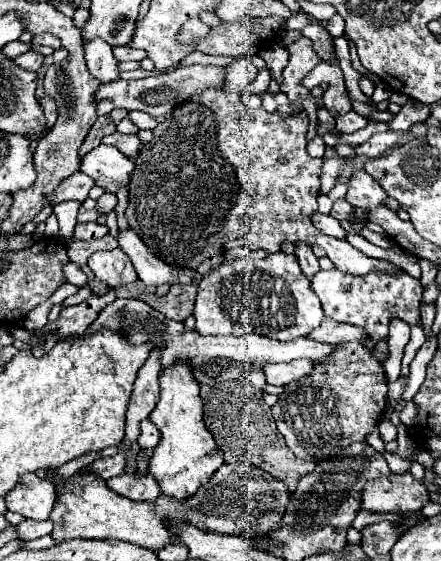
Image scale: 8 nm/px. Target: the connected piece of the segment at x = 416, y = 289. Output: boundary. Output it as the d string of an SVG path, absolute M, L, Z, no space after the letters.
M330 269L330 271L318 271L316 277L310 283L312 291L320 297L324 315L338 321L338 323L348 323L362 327L368 337L364 339L364 347L376 357L380 363L386 361L386 355L376 353L376 345L380 341L388 339L388 325L392 319L406 321L408 325L420 325L420 297L424 293L424 287L418 279L410 277L406 271L398 269L396 273L380 273L372 271L366 273L364 277L352 277L350 273L344 273L340 269Z

